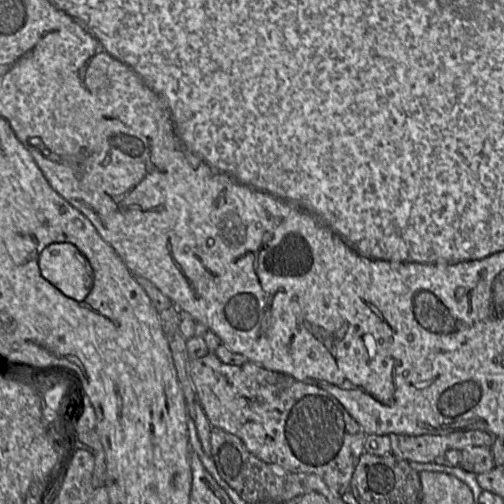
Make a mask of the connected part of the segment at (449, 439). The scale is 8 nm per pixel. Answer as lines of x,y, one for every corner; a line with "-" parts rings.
468,430
444,435
402,435
389,434
391,454
407,462
434,462
436,457
446,451
462,451
468,447
485,446
491,448
495,437
484,430

